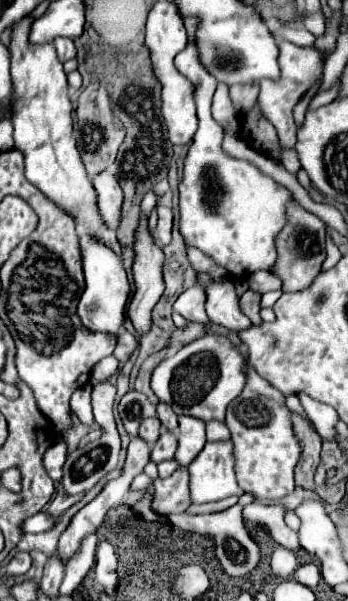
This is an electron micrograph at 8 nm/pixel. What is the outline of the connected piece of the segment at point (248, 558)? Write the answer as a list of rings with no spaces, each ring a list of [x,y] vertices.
[[[233,505],[225,511],[219,513],[209,513],[209,515],[167,515],[167,519],[181,527],[187,533],[199,533],[199,535],[209,535],[215,541],[215,555],[217,561],[221,563],[223,571],[231,577],[231,579],[243,579],[247,577],[259,563],[261,555],[259,555],[259,545],[253,541],[253,537],[247,533],[243,519],[241,519],[241,505]]]

